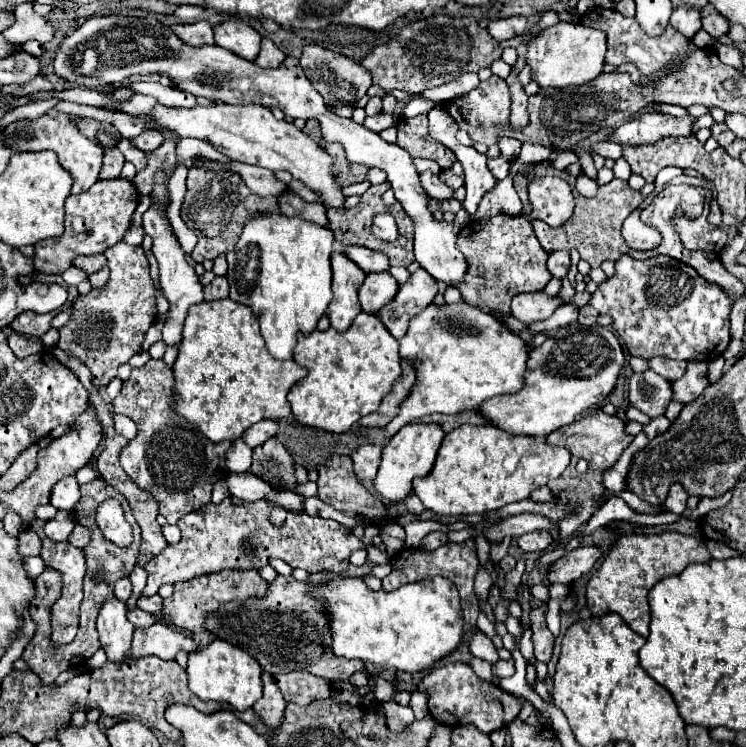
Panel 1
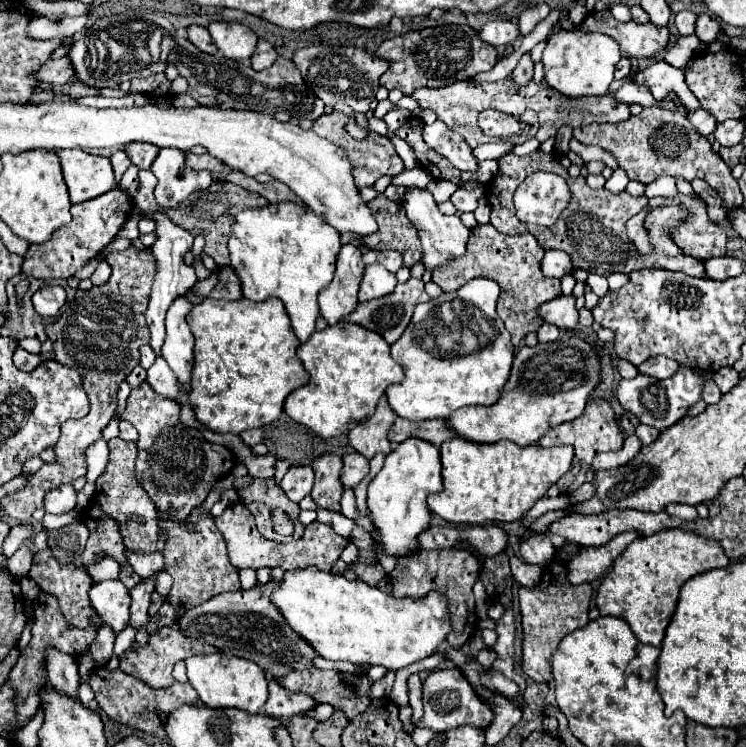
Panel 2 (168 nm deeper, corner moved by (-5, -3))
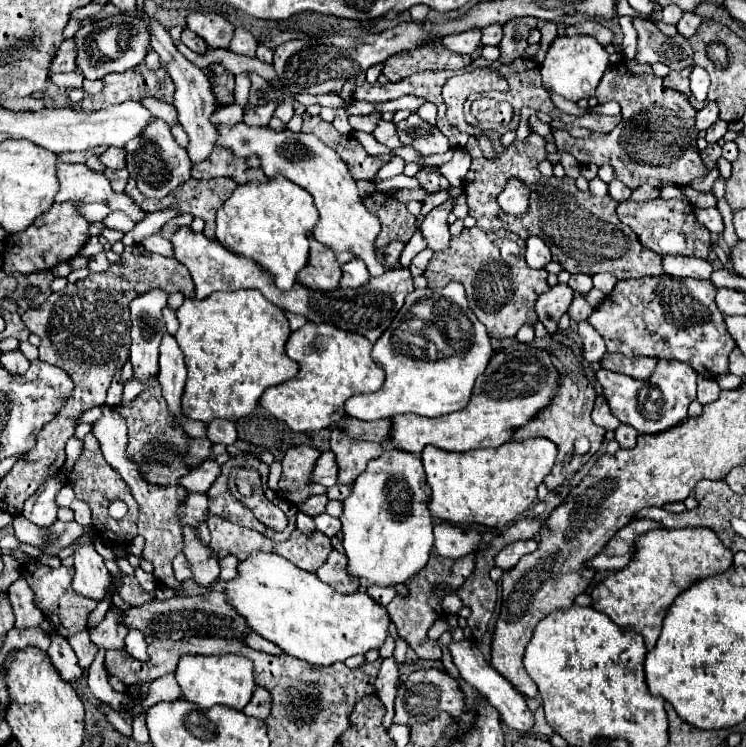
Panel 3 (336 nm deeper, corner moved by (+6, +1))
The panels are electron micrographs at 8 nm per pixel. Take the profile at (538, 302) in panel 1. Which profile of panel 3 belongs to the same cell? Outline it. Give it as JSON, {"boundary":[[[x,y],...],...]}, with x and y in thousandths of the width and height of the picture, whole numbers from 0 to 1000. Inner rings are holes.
{"boundary":[[[748,379],[745,384],[740,384],[737,390],[732,390],[721,398],[718,419],[721,419],[724,432],[735,440],[737,448],[743,448],[748,443],[745,432],[761,416],[767,400],[769,400],[769,390],[753,379]]]}

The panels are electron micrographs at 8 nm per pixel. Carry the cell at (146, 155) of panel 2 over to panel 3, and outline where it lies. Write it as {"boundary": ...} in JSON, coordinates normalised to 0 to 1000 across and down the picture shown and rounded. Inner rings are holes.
{"boundary":[[[145,197],[145,199],[134,207],[134,218],[137,218],[142,226],[166,226],[166,224],[169,224],[169,205],[166,205],[166,199]]]}

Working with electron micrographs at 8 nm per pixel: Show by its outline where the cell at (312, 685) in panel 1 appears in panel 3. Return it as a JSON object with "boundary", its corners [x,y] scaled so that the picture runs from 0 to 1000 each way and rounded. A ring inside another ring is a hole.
{"boundary":[[[343,920],[340,922],[340,930],[335,936],[335,941],[327,946],[327,954],[332,960],[343,960],[343,963],[357,963],[362,957],[362,930],[354,920]]]}

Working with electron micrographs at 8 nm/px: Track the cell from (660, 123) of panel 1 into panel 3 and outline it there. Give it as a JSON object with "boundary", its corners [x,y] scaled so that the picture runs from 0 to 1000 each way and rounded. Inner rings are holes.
{"boundary":[[[949,138],[941,149],[933,151],[933,173],[936,175],[949,173],[960,162],[962,162],[962,143],[960,143],[960,138]]]}

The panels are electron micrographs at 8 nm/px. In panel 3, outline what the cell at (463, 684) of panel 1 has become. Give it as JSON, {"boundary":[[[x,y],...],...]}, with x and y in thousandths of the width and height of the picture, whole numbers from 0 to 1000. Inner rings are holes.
{"boundary":[[[584,893],[560,896],[560,898],[550,901],[550,906],[536,917],[528,949],[531,949],[528,968],[550,973],[550,971],[558,971],[558,968],[571,968],[592,952],[603,954],[606,960],[619,957],[622,954],[622,930],[614,922],[614,914],[598,898],[590,898]]]}

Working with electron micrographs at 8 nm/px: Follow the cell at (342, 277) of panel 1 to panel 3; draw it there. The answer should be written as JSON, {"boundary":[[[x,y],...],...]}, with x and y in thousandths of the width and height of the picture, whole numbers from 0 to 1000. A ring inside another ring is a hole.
{"boundary":[[[416,320],[413,357],[402,363],[399,376],[416,387],[442,390],[453,384],[456,371],[458,371],[458,363],[456,363],[456,352],[448,344],[448,336],[434,331],[424,320]]]}

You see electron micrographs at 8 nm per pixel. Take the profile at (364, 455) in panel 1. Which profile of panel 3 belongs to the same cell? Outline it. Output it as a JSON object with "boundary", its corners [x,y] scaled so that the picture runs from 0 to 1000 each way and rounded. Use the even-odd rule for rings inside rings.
{"boundary":[[[437,604],[424,617],[424,625],[418,628],[418,639],[416,641],[418,641],[418,647],[429,647],[434,652],[445,652],[445,649],[450,649],[450,639],[453,639],[450,614],[448,614],[445,604]]]}

